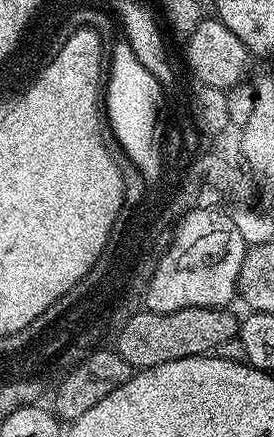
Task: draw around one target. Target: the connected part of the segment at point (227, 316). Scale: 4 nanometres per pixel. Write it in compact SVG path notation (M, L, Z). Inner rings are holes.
M190 307L177 309L177 313L153 313L140 311L129 320L129 326L122 330L123 337L118 349L132 359L136 369L165 365L165 361L177 361L190 355L209 355L218 352L239 333L240 320L235 319L231 309L222 307Z

